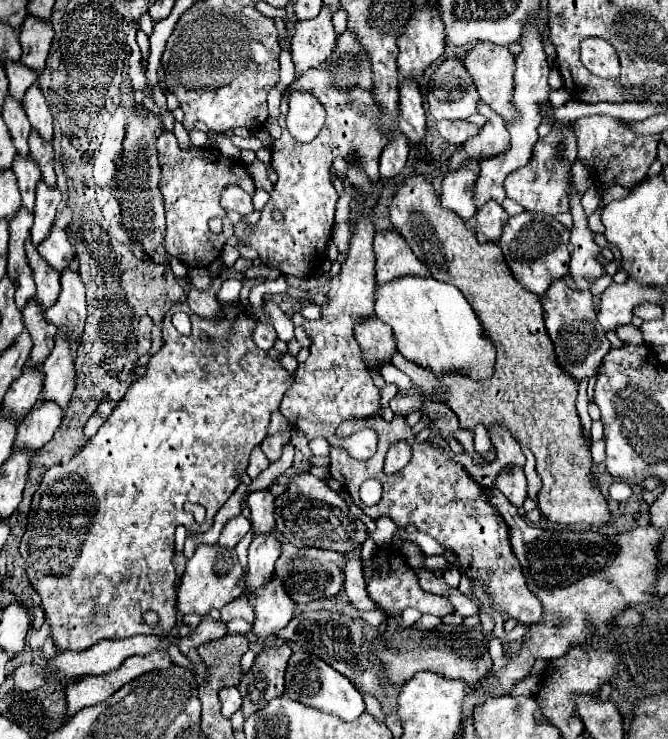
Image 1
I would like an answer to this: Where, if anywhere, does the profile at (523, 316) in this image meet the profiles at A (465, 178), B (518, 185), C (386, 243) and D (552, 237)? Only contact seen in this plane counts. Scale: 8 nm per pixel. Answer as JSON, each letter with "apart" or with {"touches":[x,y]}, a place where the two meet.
{"A":{"touches":[450,209]},"B":"apart","C":{"touches":[412,251]},"D":{"touches":[512,275]}}

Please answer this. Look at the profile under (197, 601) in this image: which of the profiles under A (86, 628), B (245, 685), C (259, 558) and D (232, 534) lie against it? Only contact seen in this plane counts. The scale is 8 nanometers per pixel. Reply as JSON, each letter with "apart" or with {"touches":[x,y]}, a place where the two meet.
{"A":{"touches":[176,599]},"B":"apart","C":{"touches":[245,582]},"D":{"touches":[224,546]}}

